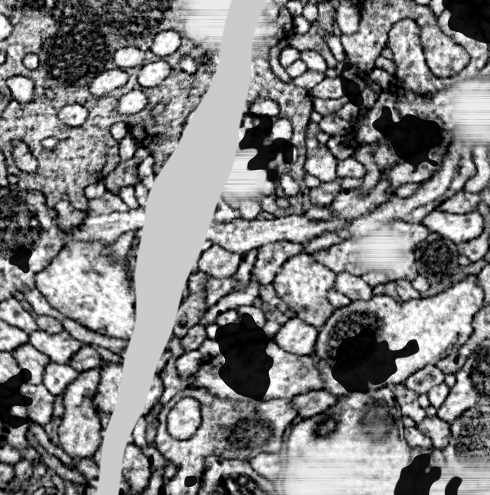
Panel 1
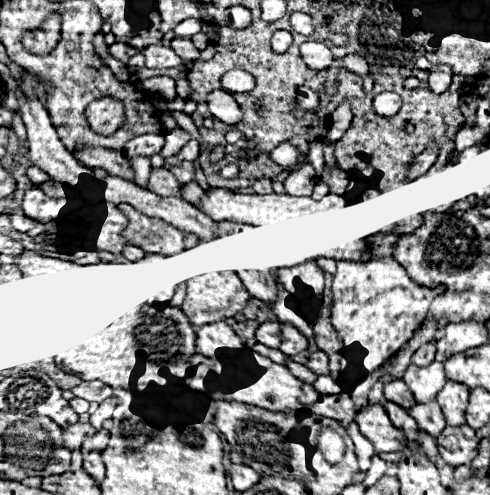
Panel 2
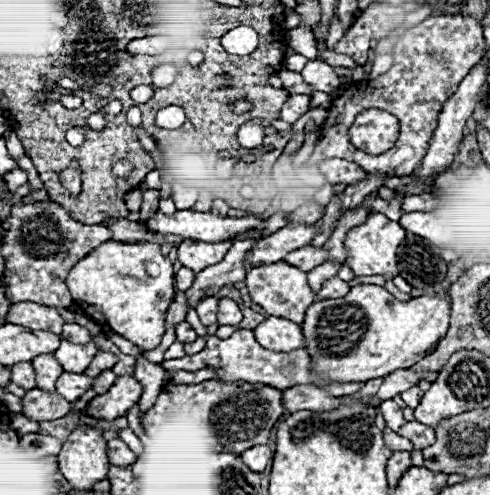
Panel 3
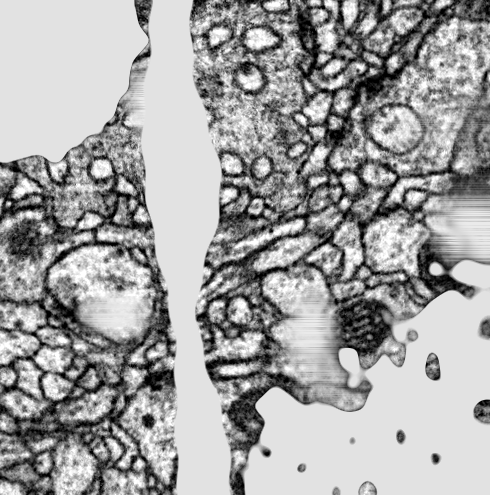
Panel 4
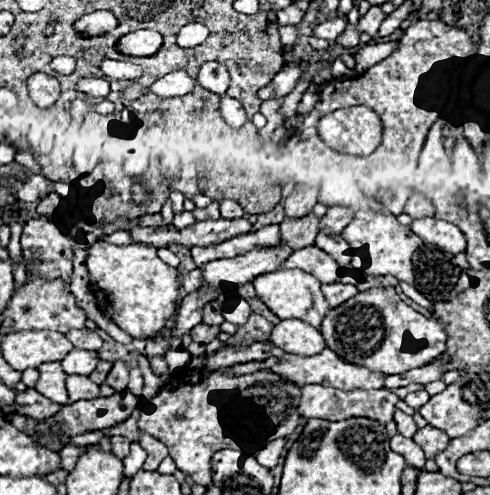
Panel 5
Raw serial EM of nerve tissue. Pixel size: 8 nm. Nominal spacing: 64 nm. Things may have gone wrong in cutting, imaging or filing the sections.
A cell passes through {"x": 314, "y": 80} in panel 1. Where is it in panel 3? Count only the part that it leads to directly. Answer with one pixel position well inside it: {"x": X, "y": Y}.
{"x": 296, "y": 63}

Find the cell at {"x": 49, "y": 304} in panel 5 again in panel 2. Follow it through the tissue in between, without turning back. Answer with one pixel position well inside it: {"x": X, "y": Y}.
{"x": 456, "y": 337}

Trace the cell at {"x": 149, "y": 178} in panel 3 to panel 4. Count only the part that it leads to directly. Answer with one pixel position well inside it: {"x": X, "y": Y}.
{"x": 129, "y": 190}

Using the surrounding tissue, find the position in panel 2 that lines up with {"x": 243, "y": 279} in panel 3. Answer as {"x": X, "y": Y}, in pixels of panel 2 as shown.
{"x": 253, "y": 296}

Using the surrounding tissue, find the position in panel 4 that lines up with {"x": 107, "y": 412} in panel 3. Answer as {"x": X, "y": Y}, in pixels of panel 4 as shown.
{"x": 92, "y": 413}

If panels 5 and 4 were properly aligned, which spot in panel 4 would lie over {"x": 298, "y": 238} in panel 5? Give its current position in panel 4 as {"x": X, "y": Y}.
{"x": 314, "y": 235}

